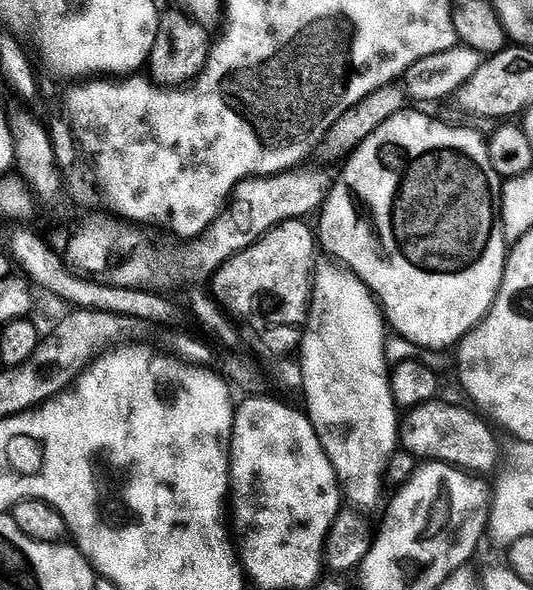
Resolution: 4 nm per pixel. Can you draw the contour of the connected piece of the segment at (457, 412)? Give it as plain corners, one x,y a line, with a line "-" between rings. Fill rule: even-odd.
437,398
428,404
409,408
403,413
399,447
403,451
405,448
410,455
417,456
417,461
420,462
455,464
465,472
488,474
484,472
497,467
496,455
499,452
501,455
502,452
502,448
496,445
495,434
488,429
489,421
483,415
475,416
471,407
459,408
456,404
443,404
442,401
443,399

